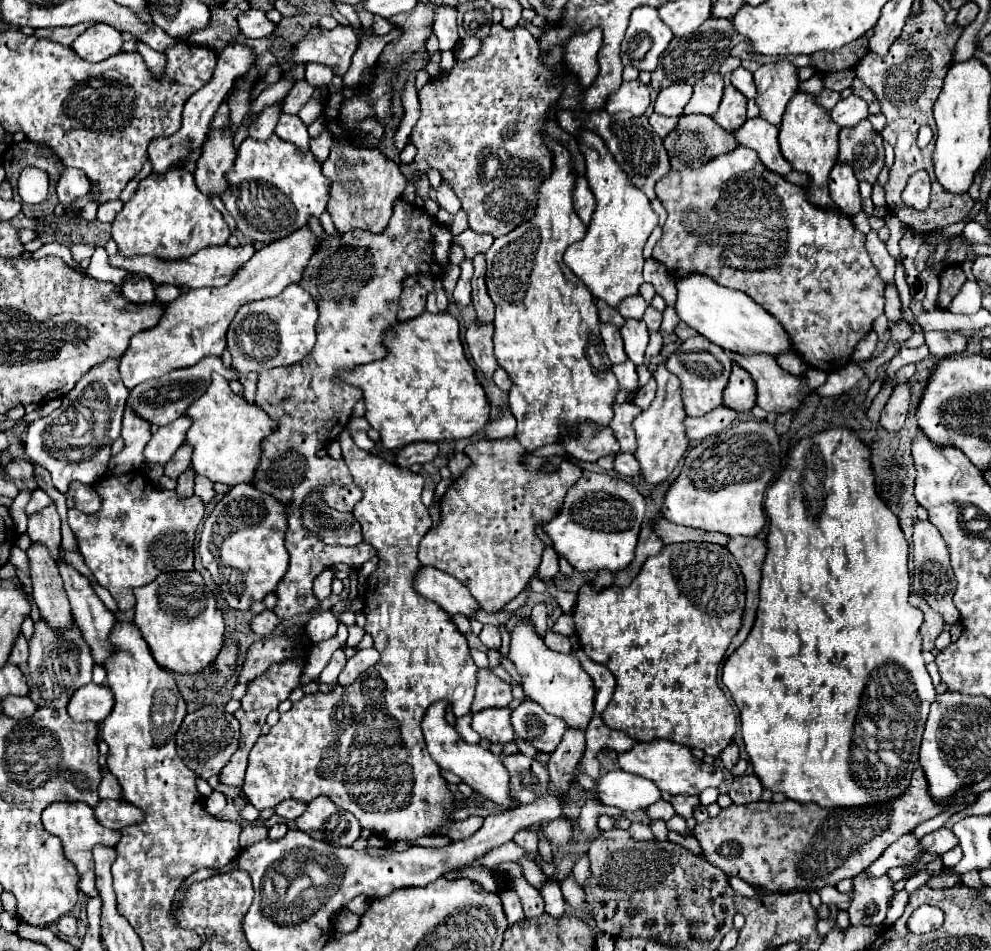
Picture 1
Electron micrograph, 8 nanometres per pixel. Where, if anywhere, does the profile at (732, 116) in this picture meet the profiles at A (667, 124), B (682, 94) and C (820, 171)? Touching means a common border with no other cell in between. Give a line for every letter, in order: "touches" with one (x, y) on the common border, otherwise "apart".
A: apart
B: apart
C: apart

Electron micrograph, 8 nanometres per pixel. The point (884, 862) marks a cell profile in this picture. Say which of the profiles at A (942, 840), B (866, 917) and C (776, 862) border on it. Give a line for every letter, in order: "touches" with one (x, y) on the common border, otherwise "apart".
A: touches (922, 845)
B: touches (875, 875)
C: touches (888, 847)

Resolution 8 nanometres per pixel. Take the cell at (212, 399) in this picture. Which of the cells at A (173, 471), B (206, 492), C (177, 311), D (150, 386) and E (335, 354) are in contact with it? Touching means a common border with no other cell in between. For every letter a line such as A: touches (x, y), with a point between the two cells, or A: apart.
A: touches (192, 450)
B: touches (205, 477)
C: apart
D: touches (204, 393)
E: touches (265, 438)

